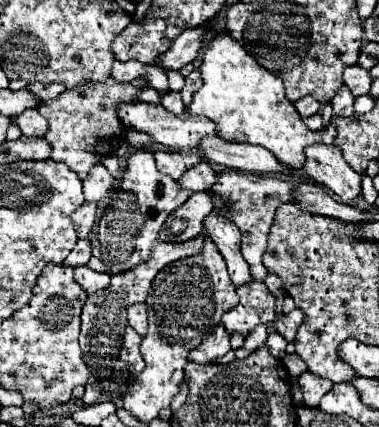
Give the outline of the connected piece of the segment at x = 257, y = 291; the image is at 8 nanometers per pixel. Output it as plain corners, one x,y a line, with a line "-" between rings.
249,282
249,286
237,288
239,304
223,316
223,324
231,334
251,334
259,324
273,324
275,314
275,296
263,282

